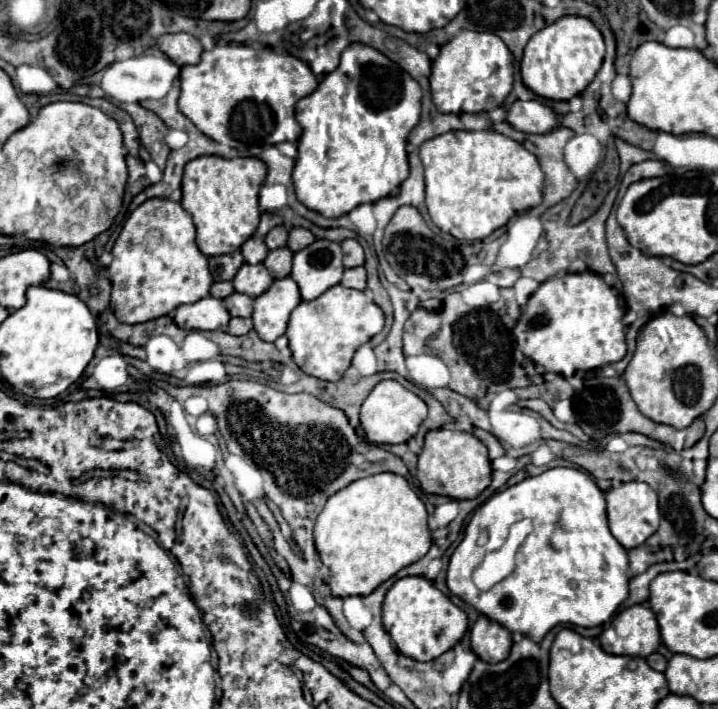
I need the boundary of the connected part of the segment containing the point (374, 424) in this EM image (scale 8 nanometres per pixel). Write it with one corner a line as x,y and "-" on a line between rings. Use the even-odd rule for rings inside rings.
395,380
379,382
361,406
361,426
365,430
367,440
373,444
403,444
417,434
419,424
425,418
427,404

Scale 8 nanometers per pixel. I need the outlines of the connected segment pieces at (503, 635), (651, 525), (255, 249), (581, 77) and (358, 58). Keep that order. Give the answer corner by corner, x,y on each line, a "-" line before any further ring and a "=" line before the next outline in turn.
479,616
469,634
473,652
487,664
495,664
507,658
513,644
511,632
487,616
=
625,482
617,488
611,488
605,492
607,500
607,520
611,534
621,542
623,548
631,550
641,546
657,528
659,528
659,504
657,504
657,492
645,484
645,482
=
255,232
243,246
241,246
241,254
245,258
245,262
249,264
259,264
263,262
263,258
267,256
267,244
263,240
263,236
259,232
=
563,16
529,40
521,60
521,78
527,88
547,100
571,100
591,84
603,56
605,42
599,28
589,18
=
359,42
347,46
341,54
341,64
321,80
313,94
301,98
295,108
295,118
303,128
293,170
297,200
325,218
339,218
363,202
389,196
409,176
405,146
409,132
421,116
421,96
421,86
385,54

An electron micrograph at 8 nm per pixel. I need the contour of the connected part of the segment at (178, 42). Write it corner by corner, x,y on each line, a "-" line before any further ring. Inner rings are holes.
185,32
179,34
163,34
157,38
157,46
161,52
165,52
177,66
185,64
197,64
203,52
201,42

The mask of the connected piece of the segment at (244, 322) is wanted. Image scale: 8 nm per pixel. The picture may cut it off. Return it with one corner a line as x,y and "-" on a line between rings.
251,317
249,318
231,318
231,322
229,322
229,334
233,334
233,336
245,336
245,334
249,334
253,330
253,320

